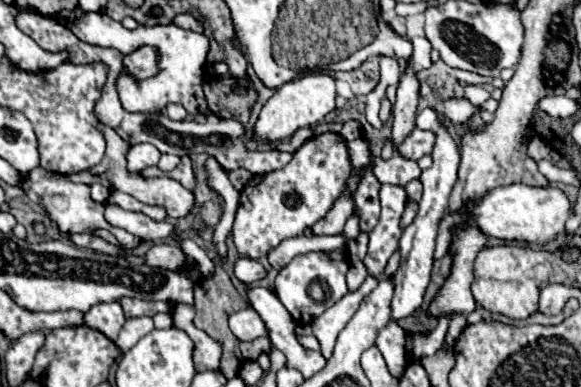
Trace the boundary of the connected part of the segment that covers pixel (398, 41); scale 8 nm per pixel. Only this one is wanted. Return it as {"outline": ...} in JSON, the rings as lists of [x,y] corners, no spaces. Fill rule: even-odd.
{"outline":[[[378,20],[378,28],[379,34],[370,45],[348,55],[346,59],[340,59],[338,63],[330,63],[328,69],[352,71],[360,63],[364,63],[368,57],[382,55],[394,57],[398,61],[400,71],[404,72],[413,52],[412,44],[405,37],[396,34],[384,20]]]}

